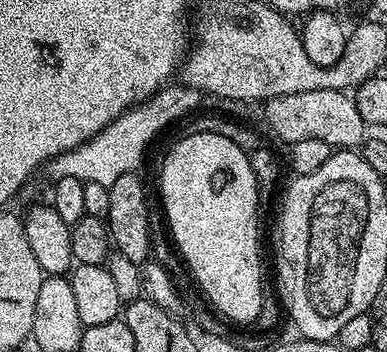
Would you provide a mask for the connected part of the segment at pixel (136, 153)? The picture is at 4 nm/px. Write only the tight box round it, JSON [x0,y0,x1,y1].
[49,86,203,189]

